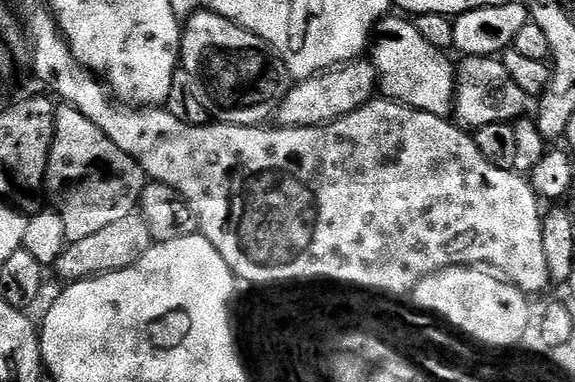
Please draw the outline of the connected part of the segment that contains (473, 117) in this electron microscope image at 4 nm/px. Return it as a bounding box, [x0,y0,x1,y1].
[455,57,530,128]

